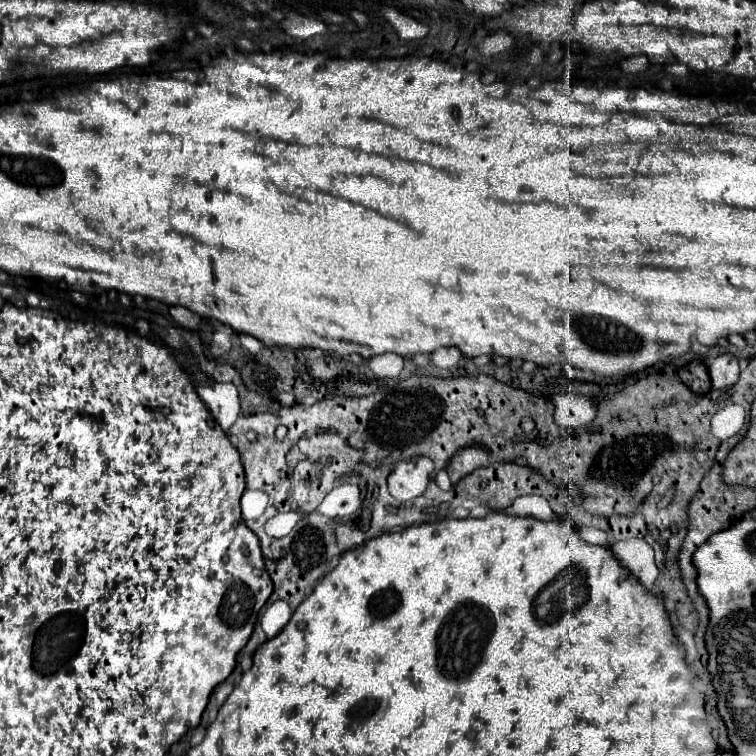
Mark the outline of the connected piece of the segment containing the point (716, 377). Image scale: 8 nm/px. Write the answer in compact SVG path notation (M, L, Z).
M722 354L708 366L708 372L710 372L710 378L712 378L714 390L730 388L732 384L736 384L738 374L740 374L738 360L732 354Z

